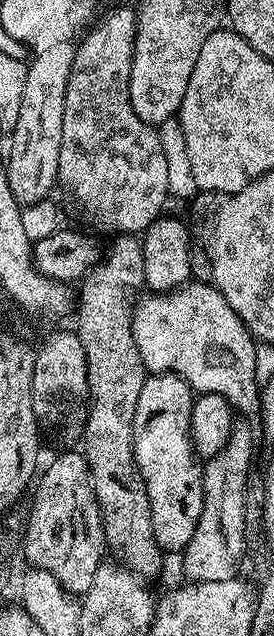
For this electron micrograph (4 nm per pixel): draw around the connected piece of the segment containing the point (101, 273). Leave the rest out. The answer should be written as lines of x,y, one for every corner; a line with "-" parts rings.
122,233
115,239
118,240
111,245
110,252
86,272
80,283
82,292
79,290
76,295
76,334
84,345
86,374
90,376
90,411
88,407
80,427
80,450
88,461
107,548
121,555
118,557
130,570
151,577
161,573
164,552
154,536
148,493
134,463
136,400
148,374
140,349
136,349
136,337
132,337
134,298
146,282
144,253
133,234

